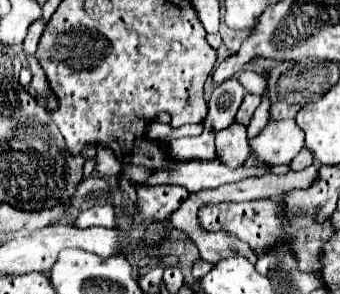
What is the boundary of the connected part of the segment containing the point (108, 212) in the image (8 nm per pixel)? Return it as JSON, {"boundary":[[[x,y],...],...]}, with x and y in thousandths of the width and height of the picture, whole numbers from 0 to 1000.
{"boundary":[[[306,697],[306,704],[271,704],[259,718],[241,718],[224,745],[224,772],[247,779],[247,772],[341,772],[341,752],[335,752],[335,718],[324,697]]]}

